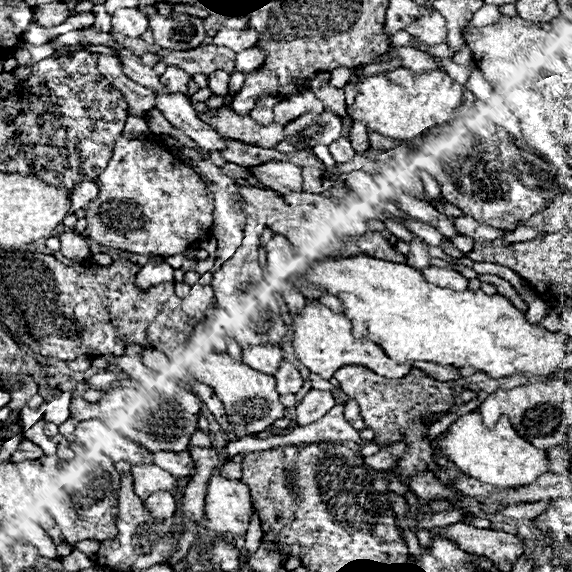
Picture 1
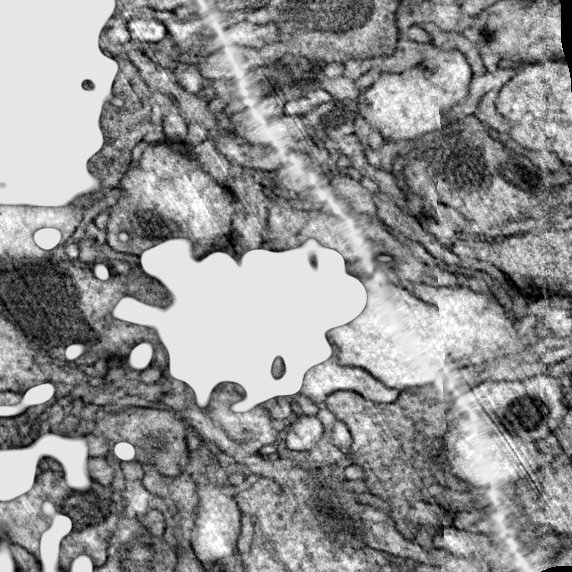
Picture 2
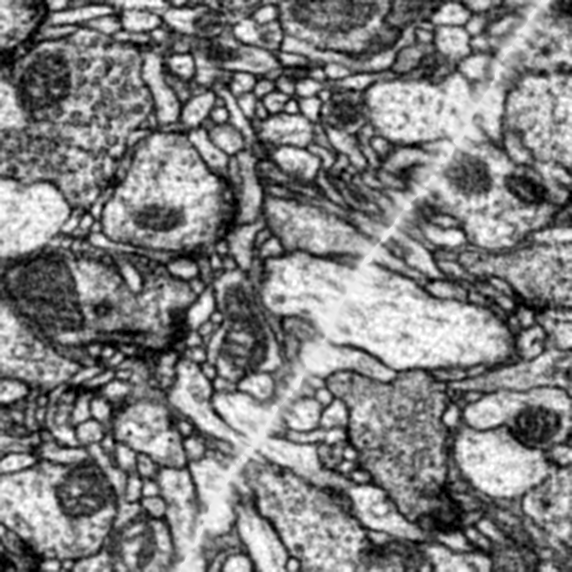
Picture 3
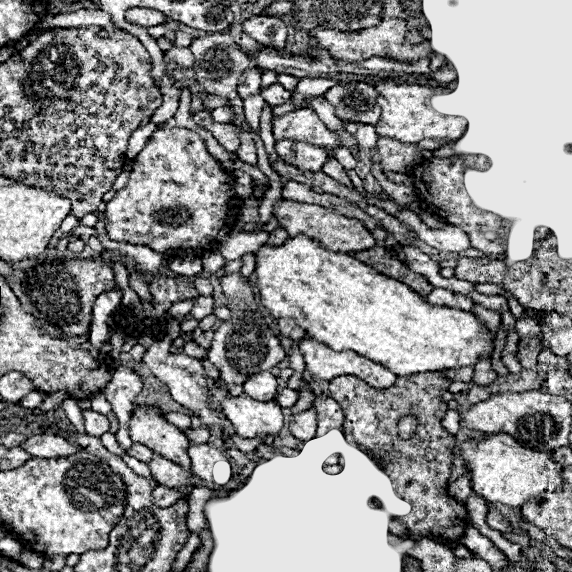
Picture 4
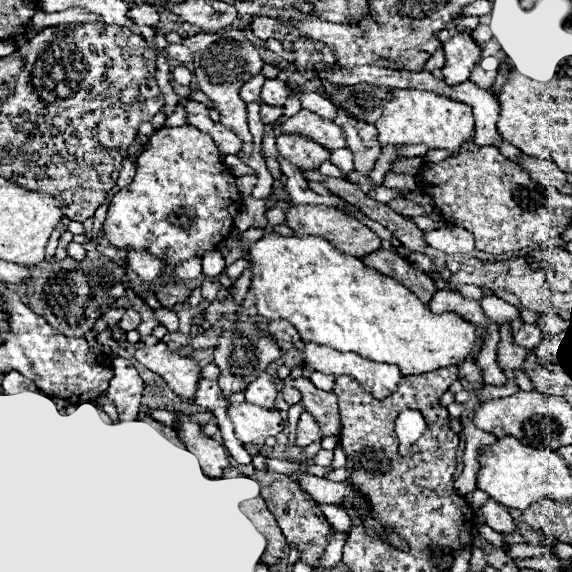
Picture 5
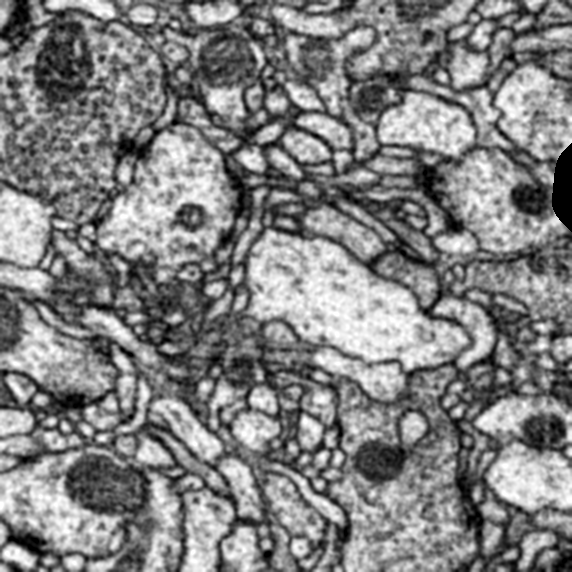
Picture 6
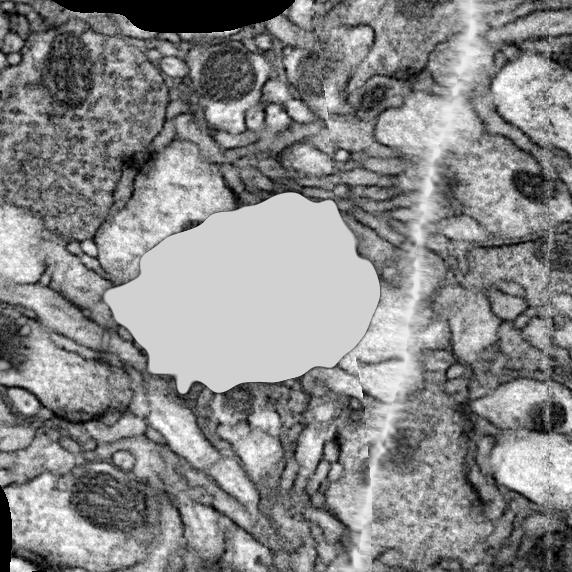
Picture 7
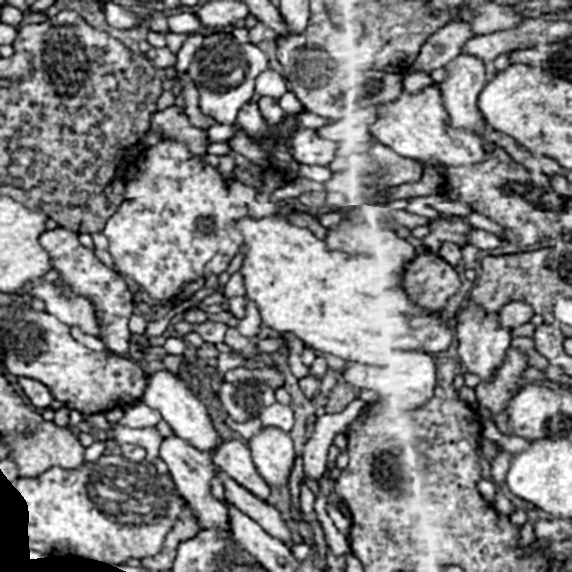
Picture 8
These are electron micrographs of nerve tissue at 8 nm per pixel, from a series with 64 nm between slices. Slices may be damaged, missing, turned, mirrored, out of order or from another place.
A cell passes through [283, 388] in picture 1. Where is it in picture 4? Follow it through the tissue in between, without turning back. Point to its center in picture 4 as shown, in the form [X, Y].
[287, 399]

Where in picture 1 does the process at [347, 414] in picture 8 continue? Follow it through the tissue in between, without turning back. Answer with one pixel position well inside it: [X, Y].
[315, 404]

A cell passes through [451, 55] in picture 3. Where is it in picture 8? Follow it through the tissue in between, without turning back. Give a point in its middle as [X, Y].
[464, 79]

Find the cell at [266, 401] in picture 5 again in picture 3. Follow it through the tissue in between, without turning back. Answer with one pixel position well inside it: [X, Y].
[260, 385]

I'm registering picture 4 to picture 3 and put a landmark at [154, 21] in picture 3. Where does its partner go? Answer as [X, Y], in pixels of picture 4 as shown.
[157, 17]

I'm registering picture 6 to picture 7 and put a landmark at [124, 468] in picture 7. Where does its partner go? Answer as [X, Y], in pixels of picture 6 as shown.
[124, 453]

